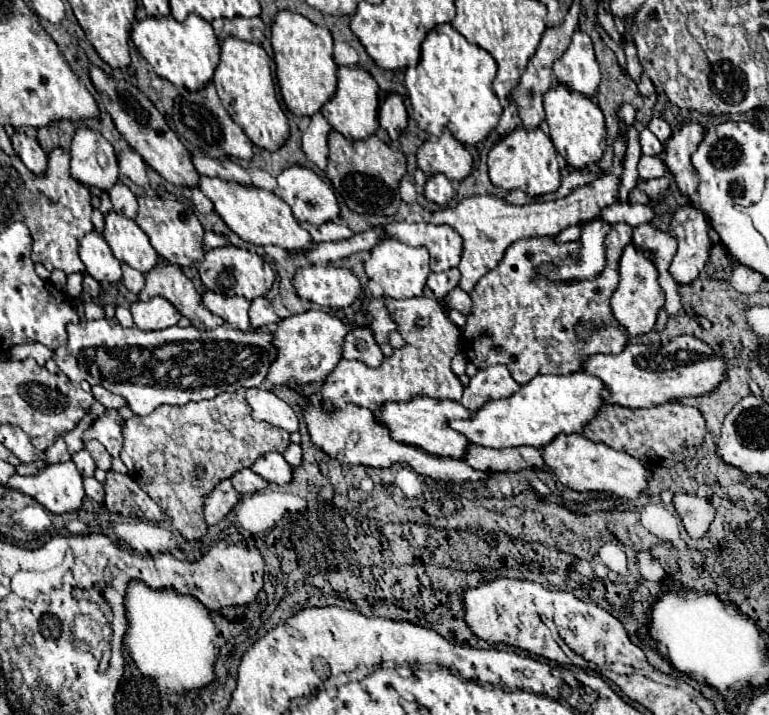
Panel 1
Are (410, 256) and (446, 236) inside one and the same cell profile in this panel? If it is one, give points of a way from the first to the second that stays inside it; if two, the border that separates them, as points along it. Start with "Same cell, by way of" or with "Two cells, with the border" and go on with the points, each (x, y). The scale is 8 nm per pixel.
Two cells, with the border (388, 238), (397, 239), (398, 241), (405, 243), (406, 245), (426, 247), (430, 254), (430, 269), (433, 272)

